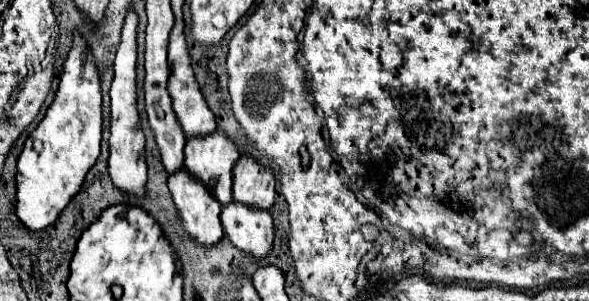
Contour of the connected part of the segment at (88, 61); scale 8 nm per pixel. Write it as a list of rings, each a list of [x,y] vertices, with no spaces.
[[[73,38],[55,100],[27,138],[17,162],[17,216],[29,230],[43,230],[53,224],[81,188],[85,174],[97,162],[103,132],[101,102],[101,80],[95,58],[85,38]]]

